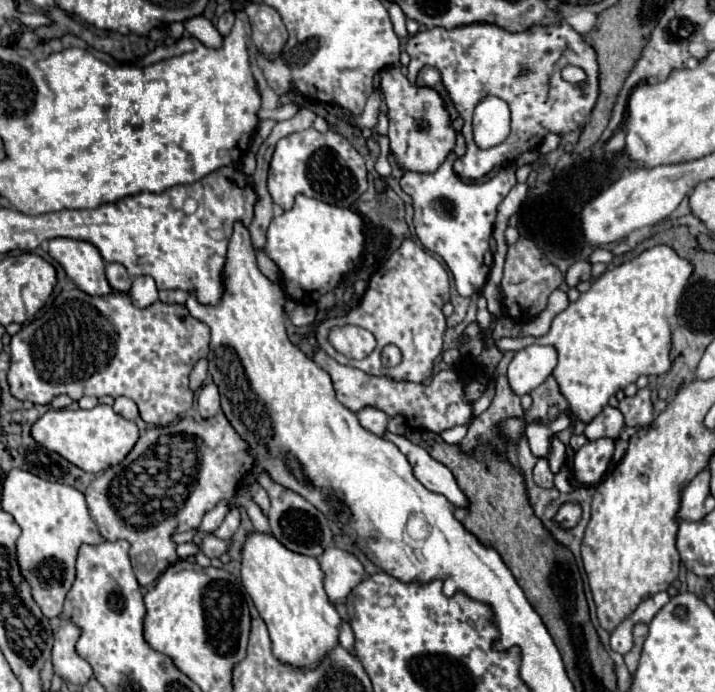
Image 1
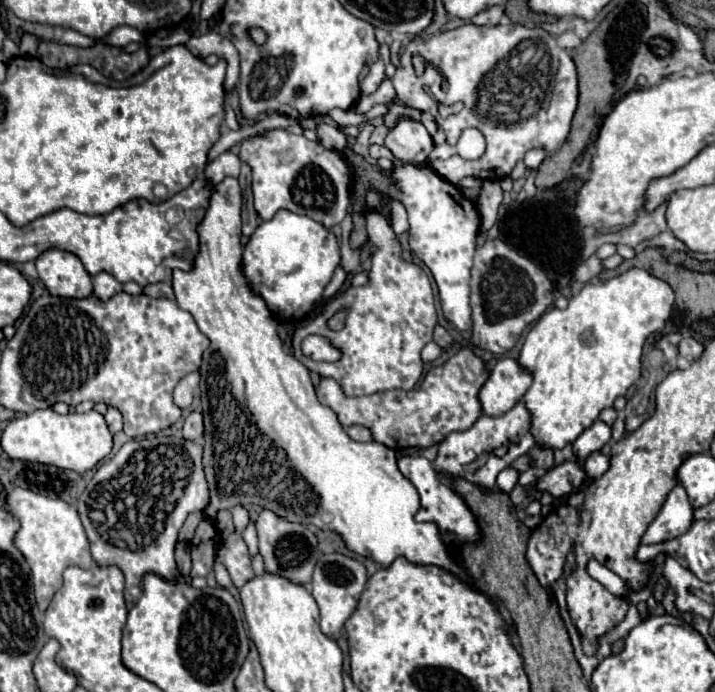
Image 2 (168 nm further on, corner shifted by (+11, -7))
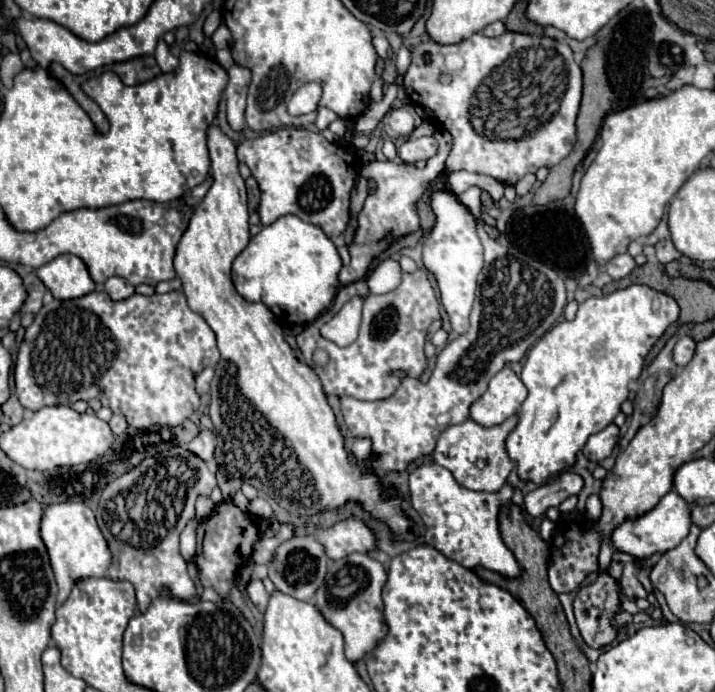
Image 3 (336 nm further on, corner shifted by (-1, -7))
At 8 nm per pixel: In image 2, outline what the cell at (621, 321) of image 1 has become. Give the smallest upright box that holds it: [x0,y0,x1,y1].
[520,269,674,449]

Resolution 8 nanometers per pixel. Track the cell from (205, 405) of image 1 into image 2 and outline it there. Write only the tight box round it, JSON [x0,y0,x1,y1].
[184,411,204,441]

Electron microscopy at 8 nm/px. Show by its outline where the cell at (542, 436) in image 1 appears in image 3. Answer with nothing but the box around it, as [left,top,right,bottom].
[410,463,520,579]

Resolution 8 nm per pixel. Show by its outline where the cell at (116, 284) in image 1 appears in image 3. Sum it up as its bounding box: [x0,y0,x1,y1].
[104,277,134,301]

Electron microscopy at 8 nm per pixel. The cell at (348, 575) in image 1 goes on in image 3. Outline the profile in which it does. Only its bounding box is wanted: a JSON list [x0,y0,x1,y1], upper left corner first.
[312,553,388,663]

